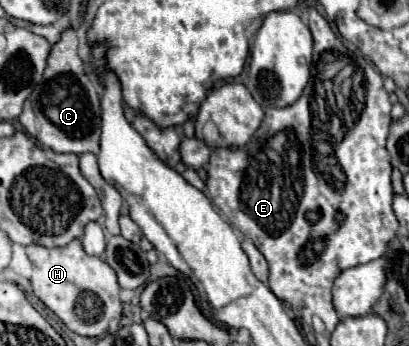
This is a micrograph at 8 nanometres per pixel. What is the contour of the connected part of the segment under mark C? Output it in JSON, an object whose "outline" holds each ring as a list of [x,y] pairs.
{"outline":[[[72,28],[62,34],[62,40],[52,46],[44,80],[34,88],[32,96],[24,102],[24,112],[20,114],[20,124],[26,132],[40,144],[54,152],[72,154],[98,154],[100,150],[100,86],[84,72],[84,62],[76,54],[78,38]]]}

